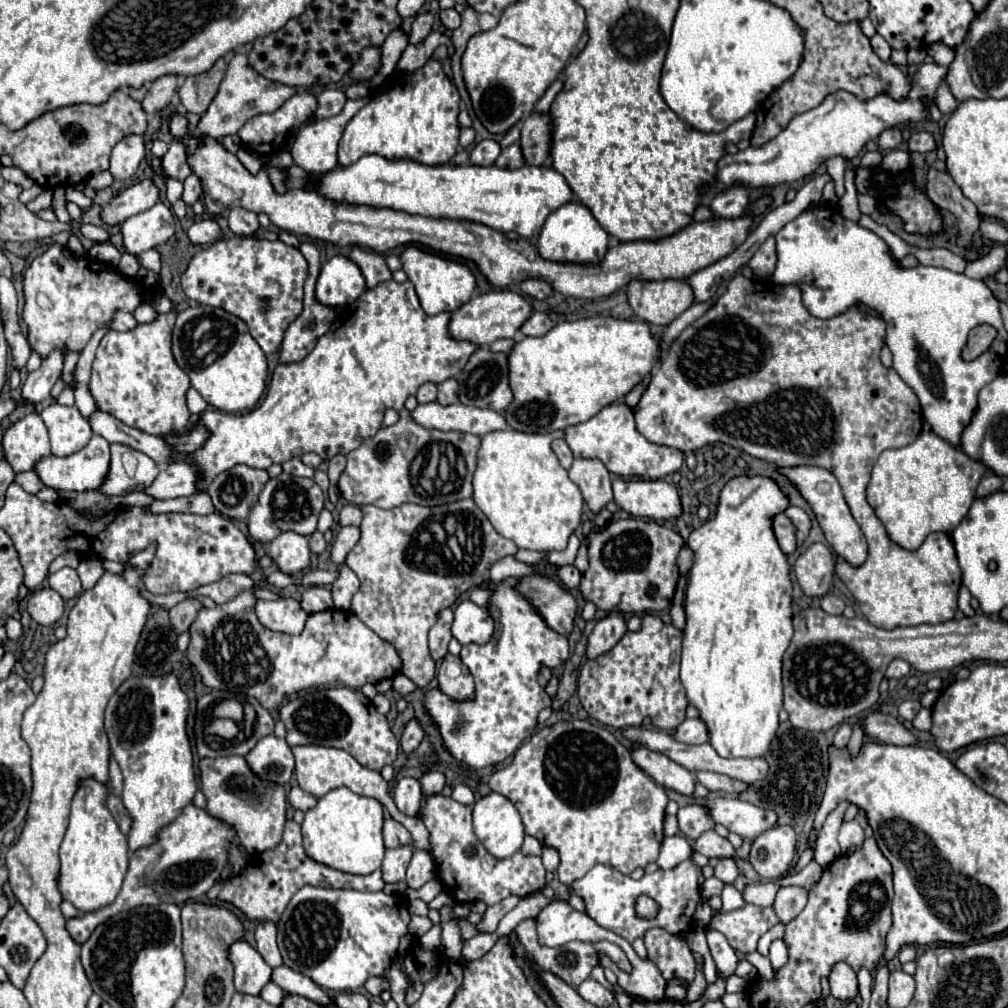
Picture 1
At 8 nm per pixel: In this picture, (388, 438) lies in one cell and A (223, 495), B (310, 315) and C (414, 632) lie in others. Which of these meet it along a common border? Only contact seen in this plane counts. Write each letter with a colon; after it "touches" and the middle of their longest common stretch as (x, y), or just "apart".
A: apart
B: apart
C: touches (414, 503)

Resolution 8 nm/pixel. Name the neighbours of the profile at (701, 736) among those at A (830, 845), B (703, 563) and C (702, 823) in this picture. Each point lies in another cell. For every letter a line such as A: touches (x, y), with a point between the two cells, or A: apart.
A: apart
B: touches (705, 727)
C: apart

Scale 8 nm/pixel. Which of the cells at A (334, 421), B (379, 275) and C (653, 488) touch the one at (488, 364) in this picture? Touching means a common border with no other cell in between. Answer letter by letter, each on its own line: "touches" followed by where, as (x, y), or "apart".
A: touches (465, 363)
B: apart
C: apart

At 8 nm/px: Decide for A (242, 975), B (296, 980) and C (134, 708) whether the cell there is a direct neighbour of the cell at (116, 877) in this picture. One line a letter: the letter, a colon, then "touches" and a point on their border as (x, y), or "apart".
A: apart
B: apart
C: touches (127, 843)

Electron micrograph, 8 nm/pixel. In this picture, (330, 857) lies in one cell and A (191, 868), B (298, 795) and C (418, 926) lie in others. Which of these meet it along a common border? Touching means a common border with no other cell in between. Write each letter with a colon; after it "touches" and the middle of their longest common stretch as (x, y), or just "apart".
A: apart
B: touches (310, 809)
C: apart

